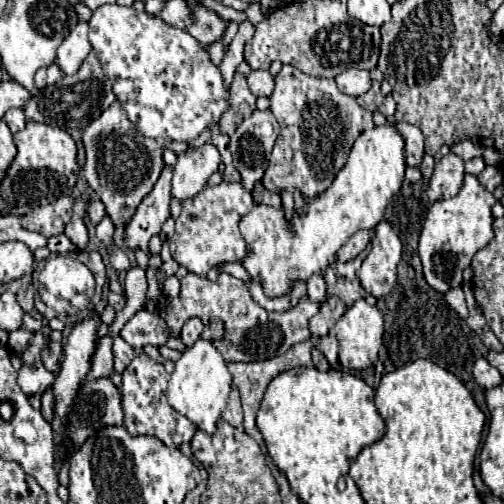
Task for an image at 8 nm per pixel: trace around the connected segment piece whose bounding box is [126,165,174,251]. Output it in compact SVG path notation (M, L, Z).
M170 165L164 167L164 171L162 171L162 175L160 175L160 179L158 179L158 183L156 183L156 187L142 199L140 207L136 209L136 215L132 217L132 223L128 223L128 227L126 227L126 245L128 245L130 249L140 247L140 249L148 251L148 241L150 241L150 237L152 237L152 235L158 235L160 229L162 229L162 225L164 225L164 221L170 217L172 171L174 171L174 169L172 169Z

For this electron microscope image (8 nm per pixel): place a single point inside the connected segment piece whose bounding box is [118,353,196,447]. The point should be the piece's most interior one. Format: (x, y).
(143, 391)

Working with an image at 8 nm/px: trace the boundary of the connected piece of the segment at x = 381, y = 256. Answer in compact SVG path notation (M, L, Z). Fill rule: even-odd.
M380 221L374 229L372 249L362 261L358 279L362 287L376 299L390 293L396 283L396 265L402 255L402 243L398 233L388 221Z

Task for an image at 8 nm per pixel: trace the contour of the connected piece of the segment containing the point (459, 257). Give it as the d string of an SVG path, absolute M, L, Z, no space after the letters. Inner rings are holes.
M464 175L464 183L456 197L436 201L430 207L420 231L418 255L424 269L424 279L432 289L444 295L462 285L462 271L470 267L472 257L492 239L490 207L494 203L494 195L478 183L476 175Z

